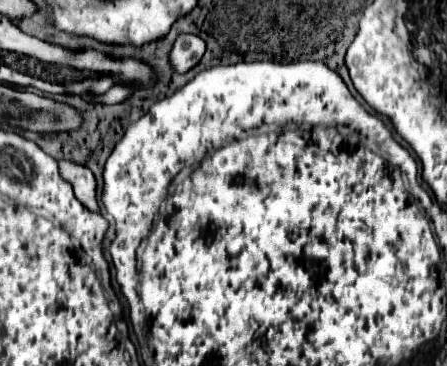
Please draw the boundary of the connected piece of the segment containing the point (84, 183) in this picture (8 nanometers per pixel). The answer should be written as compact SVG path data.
M59 161L59 167L61 167L61 175L65 175L65 179L73 185L75 197L77 197L89 211L99 213L95 175L93 175L87 167L81 167L81 165L69 163L69 161Z

